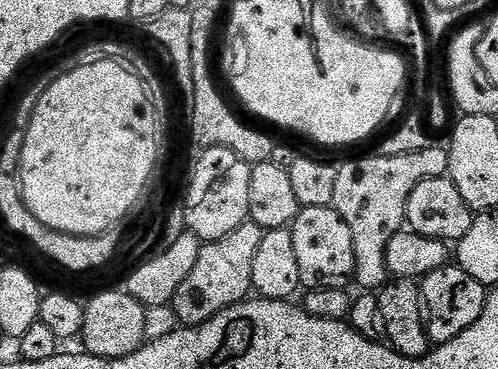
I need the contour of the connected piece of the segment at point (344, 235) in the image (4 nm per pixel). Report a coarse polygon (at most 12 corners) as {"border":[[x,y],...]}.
{"border":[[301,207],[290,230],[300,286],[343,291],[354,233],[335,207]]}

